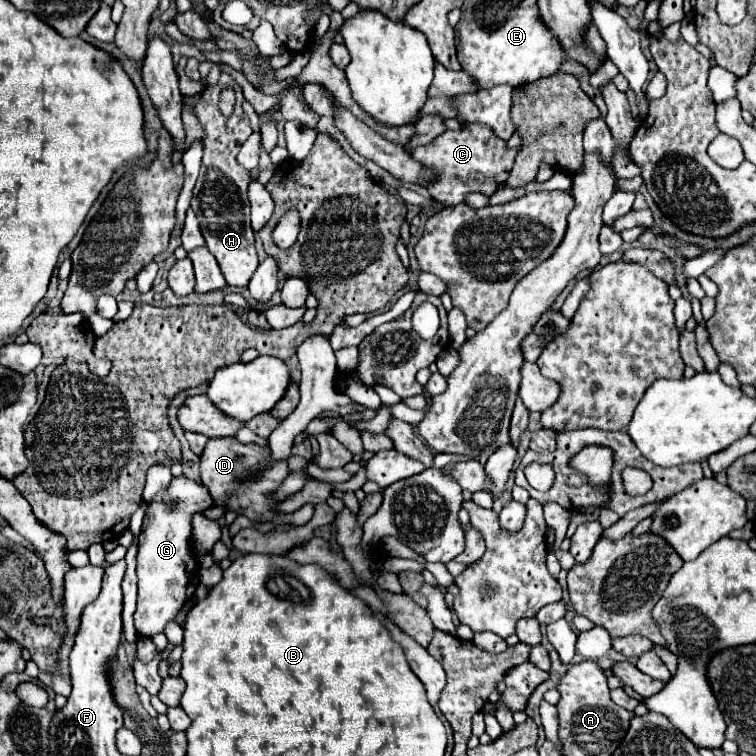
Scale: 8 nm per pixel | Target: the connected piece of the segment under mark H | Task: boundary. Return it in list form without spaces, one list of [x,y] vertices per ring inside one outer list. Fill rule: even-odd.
[[[222,72],[220,82],[216,82],[214,86],[206,86],[198,104],[194,106],[194,112],[206,130],[206,140],[204,140],[204,160],[202,160],[200,176],[198,176],[194,198],[192,198],[192,208],[202,226],[202,234],[206,238],[208,250],[216,256],[226,282],[230,286],[240,286],[240,288],[248,286],[252,274],[258,268],[254,232],[250,228],[250,204],[246,200],[250,178],[248,178],[248,170],[240,166],[236,160],[236,154],[240,152],[242,144],[252,134],[250,120],[242,110],[242,102],[244,102],[244,96],[242,96],[240,84],[228,72]],[[222,84],[232,84],[236,90],[238,104],[236,104],[232,118],[224,118],[218,110],[218,98],[220,98]],[[220,188],[222,192],[218,192]]]

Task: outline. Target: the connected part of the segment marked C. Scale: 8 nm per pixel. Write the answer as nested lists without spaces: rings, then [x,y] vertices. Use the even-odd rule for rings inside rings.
[[[464,126],[460,130],[448,130],[434,142],[416,146],[410,152],[414,152],[414,158],[418,162],[436,168],[440,178],[436,180],[436,184],[428,186],[428,192],[436,202],[450,208],[462,202],[464,194],[479,192],[490,198],[498,190],[498,186],[506,184],[520,148],[508,148],[504,140],[496,138],[496,134],[488,130],[488,126]]]

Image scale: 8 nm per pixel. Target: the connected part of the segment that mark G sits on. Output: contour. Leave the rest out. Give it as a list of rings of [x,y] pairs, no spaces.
[[[184,475],[172,477],[169,490],[160,496],[174,495],[178,504],[174,510],[168,510],[161,500],[152,500],[140,530],[138,542],[138,606],[134,612],[134,626],[138,636],[154,636],[166,628],[178,610],[188,602],[200,582],[198,562],[190,552],[190,534],[192,534],[192,516],[196,512],[212,506],[212,496],[202,482],[196,482]]]

